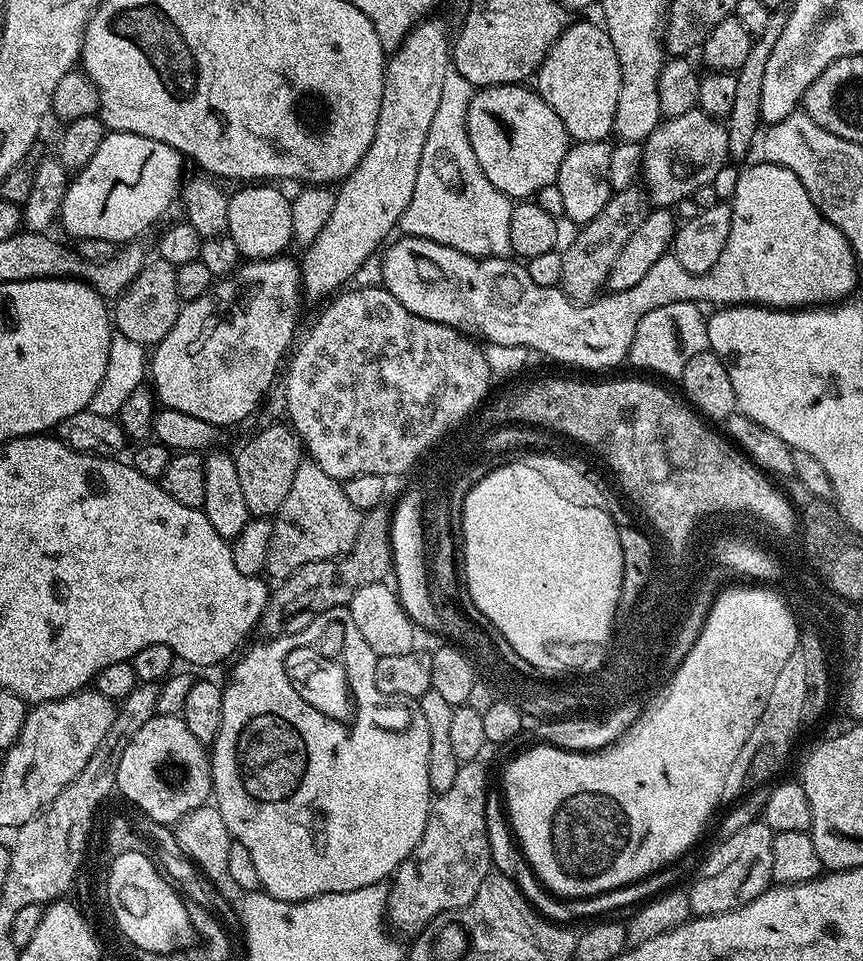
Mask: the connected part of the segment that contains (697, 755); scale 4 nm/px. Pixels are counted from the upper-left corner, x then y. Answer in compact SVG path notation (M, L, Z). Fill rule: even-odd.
M734 586L729 592L720 592L712 601L708 617L692 649L686 654L686 658L677 667L677 670L668 680L662 695L643 713L640 719L628 728L623 736L618 737L609 746L598 748L596 751L569 751L566 748L545 746L546 748L532 748L521 756L516 756L508 764L504 772L504 788L502 795L506 805L512 830L516 834L516 840L520 849L528 859L528 864L534 870L536 879L552 893L561 898L583 898L585 896L597 896L603 892L609 892L615 888L627 888L635 884L637 880L643 880L646 876L677 863L676 859L691 846L697 843L701 836L697 833L704 817L712 820L708 815L709 809L716 803L717 793L720 793L721 781L728 770L737 748L740 748L741 740L747 736L752 728L753 720L756 720L765 697L768 696L772 686L773 677L776 677L777 669L780 669L785 656L790 650L790 638L792 628L797 625L797 617L794 615L790 604L768 586Z

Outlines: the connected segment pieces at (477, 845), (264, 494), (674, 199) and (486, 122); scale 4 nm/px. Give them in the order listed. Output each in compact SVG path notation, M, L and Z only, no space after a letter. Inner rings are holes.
M479 759L461 763L453 784L433 799L418 846L396 867L396 888L388 888L386 920L391 931L401 932L396 933L401 937L415 937L438 914L474 902L478 886L493 871L490 841L486 839L486 798L490 785L488 772L480 763Z
M287 423L284 424L266 425L235 453L238 482L242 485L242 498L246 498L249 517L275 517L282 502L286 502L286 494L290 494L294 474L302 462L302 441Z
M698 106L691 108L686 114L661 119L660 124L644 139L642 147L644 149L642 184L646 189L647 199L656 206L676 206L695 197L698 186L712 184L715 176L723 170L724 163L729 163L730 160L725 125L717 117L707 116Z
M523 83L484 86L473 95L466 114L466 130L482 174L509 198L532 198L556 182L570 137L562 118L554 114L540 93Z

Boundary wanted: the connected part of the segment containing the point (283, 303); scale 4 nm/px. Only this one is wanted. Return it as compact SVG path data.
M288 254L272 256L268 260L249 260L241 263L227 278L217 279L209 292L202 294L202 298L187 301L181 307L170 334L166 334L166 338L162 338L162 342L155 345L153 352L156 353L153 356L151 353L150 356L150 384L152 380L151 387L154 389L155 399L165 408L182 410L182 414L202 418L202 422L210 422L217 426L242 423L259 406L260 399L271 390L272 383L276 380L276 371L280 368L280 359L283 358L284 351L287 350L288 343L291 342L292 335L296 332L296 306L298 298L300 299L299 276L299 263L295 259L292 261Z

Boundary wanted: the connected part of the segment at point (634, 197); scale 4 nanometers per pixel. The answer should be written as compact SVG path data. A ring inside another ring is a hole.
M633 186L621 192L613 192L606 206L602 206L602 214L598 214L598 218L594 218L589 224L583 225L577 231L580 233L568 245L563 245L560 252L562 278L559 287L563 288L570 299L578 304L586 304L601 295L614 262L618 262L618 254L622 254L622 246L626 246L630 234L634 234L634 230L638 230L638 226L644 221L644 204L646 205L646 196L639 187Z

